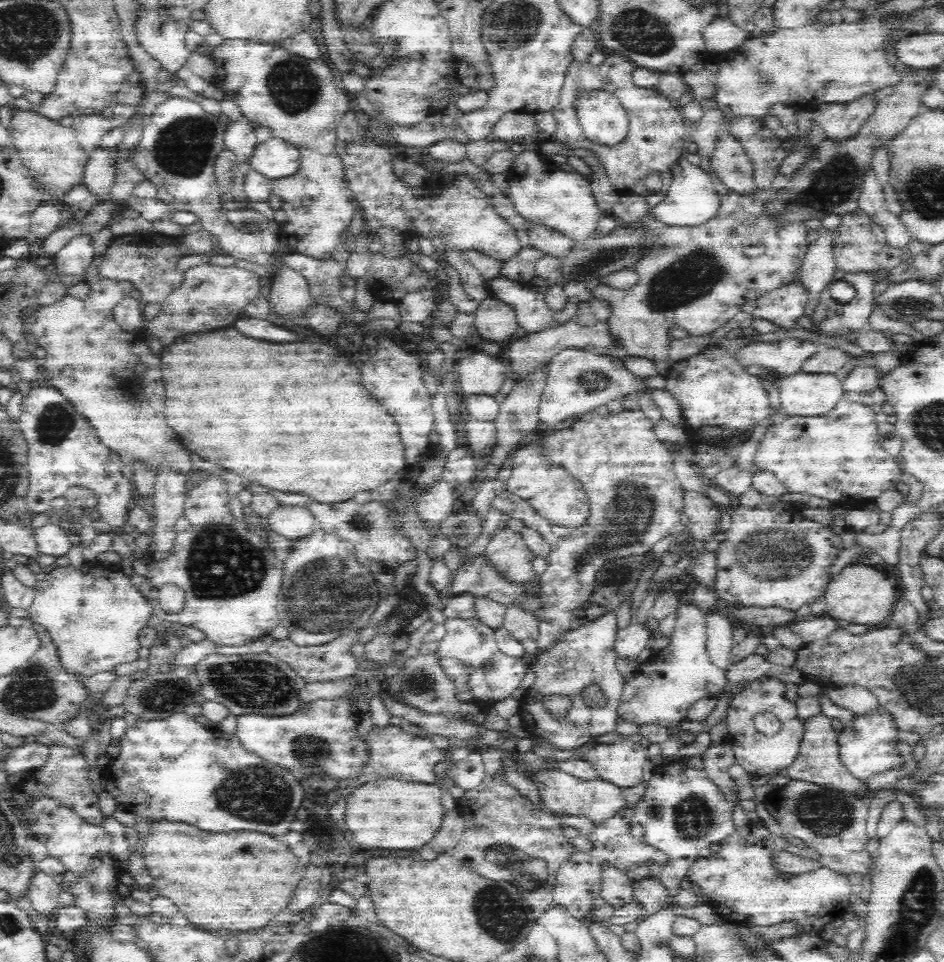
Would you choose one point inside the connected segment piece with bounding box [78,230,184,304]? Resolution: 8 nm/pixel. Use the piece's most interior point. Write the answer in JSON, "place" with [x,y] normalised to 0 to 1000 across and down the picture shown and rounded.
{"place":[156,270]}

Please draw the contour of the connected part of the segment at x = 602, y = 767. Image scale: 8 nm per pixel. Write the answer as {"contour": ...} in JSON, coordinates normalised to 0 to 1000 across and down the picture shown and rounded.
{"contour":[[[659,767],[650,773],[636,773],[617,788],[629,796],[636,811],[663,821],[680,813],[686,780],[674,767]]]}

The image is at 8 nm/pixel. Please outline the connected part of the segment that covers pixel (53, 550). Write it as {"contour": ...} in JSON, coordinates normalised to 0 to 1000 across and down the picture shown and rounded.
{"contour":[[[59,541],[36,551],[36,563],[40,570],[40,576],[44,578],[57,578],[57,580],[66,580],[76,572],[74,559],[70,555],[70,547],[61,545]]]}

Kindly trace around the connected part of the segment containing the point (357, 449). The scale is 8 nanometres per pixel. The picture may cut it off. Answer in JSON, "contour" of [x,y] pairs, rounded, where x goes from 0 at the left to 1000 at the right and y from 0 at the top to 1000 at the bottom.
{"contour":[[[244,339],[244,341],[235,341],[235,343],[227,343],[227,345],[212,345],[212,347],[195,347],[195,349],[189,349],[186,353],[184,353],[184,358],[180,358],[178,362],[174,362],[172,366],[172,380],[169,380],[169,385],[172,385],[172,391],[174,391],[174,403],[176,403],[176,426],[174,426],[174,430],[176,430],[176,441],[189,451],[189,455],[193,457],[193,462],[201,468],[201,470],[206,470],[206,472],[210,472],[212,476],[216,476],[216,478],[227,478],[227,480],[231,480],[231,482],[235,482],[237,484],[237,489],[242,489],[242,491],[248,491],[248,493],[263,493],[263,499],[267,499],[267,501],[275,501],[275,505],[284,505],[286,509],[299,509],[299,511],[309,511],[309,509],[318,509],[318,514],[331,514],[331,518],[335,518],[337,522],[364,522],[364,520],[369,520],[369,518],[373,518],[377,511],[381,511],[381,509],[396,509],[396,507],[400,507],[400,503],[405,503],[405,501],[409,501],[413,495],[417,495],[426,484],[428,484],[428,478],[426,478],[426,462],[424,462],[424,453],[422,453],[422,443],[419,443],[419,439],[417,439],[417,435],[413,435],[409,428],[407,428],[407,424],[388,407],[388,403],[383,401],[383,389],[381,389],[381,385],[377,383],[377,378],[381,378],[381,376],[375,376],[375,374],[369,374],[367,372],[367,368],[362,368],[362,366],[358,366],[354,360],[347,360],[347,358],[335,358],[335,356],[326,356],[326,358],[322,358],[322,356],[294,356],[294,358],[290,358],[290,356],[284,356],[284,353],[273,353],[273,351],[265,351],[265,349],[261,349],[261,347],[256,347],[254,343],[250,343],[248,339]]]}

